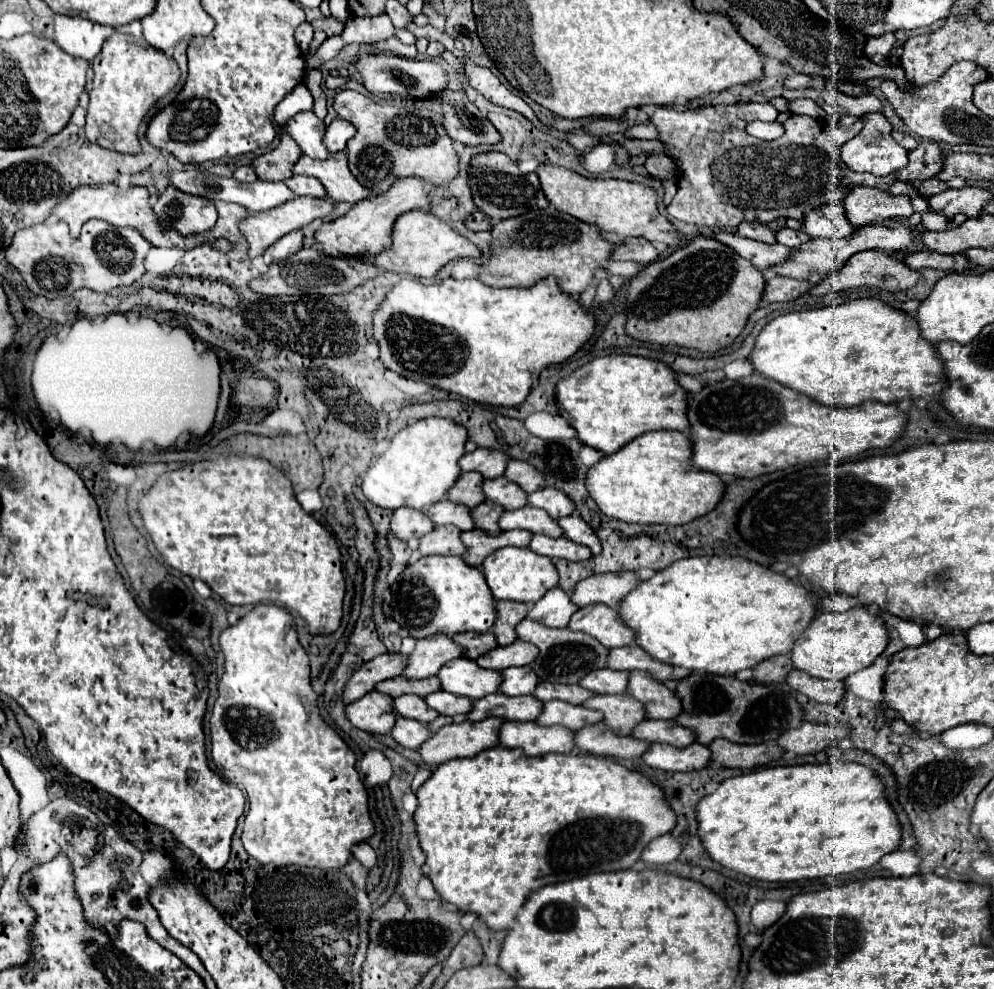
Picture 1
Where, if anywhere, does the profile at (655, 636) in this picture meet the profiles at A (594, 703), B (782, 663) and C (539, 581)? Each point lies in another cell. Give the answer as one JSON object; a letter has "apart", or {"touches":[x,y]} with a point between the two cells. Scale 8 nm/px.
{"A":"apart","B":{"touches":[769,657]},"C":"apart"}

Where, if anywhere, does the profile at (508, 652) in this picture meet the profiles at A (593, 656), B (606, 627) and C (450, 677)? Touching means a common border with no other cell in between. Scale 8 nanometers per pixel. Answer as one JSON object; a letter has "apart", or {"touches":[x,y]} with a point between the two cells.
{"A":{"touches":[533,645]},"B":"apart","C":{"touches":[486,668]}}

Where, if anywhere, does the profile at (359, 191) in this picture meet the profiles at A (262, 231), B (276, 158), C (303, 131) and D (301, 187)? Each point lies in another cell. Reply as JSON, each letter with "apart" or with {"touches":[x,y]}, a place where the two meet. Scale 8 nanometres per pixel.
{"A":{"touches":[331,199]},"B":{"touches":[295,164]},"C":{"touches":[315,158]},"D":{"touches":[312,176]}}

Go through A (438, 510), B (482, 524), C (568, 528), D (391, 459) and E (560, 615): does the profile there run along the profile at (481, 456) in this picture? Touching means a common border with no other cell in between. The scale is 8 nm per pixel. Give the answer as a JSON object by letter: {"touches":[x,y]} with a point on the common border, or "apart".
{"A":"apart","B":"apart","C":"apart","D":{"touches":[458,465]},"E":"apart"}

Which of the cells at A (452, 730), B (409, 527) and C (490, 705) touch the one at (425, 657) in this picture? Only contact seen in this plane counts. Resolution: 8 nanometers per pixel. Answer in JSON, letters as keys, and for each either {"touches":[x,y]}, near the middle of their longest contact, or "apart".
{"A":"apart","B":"apart","C":"apart"}

